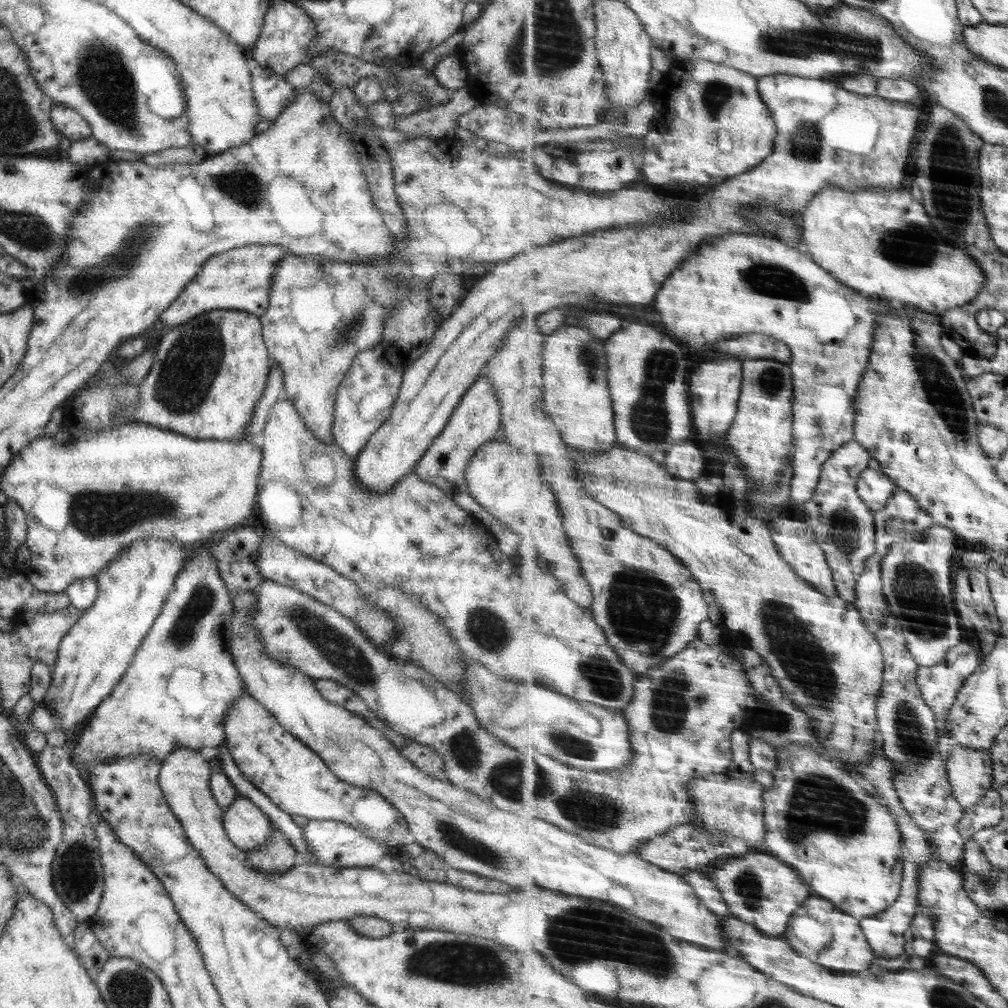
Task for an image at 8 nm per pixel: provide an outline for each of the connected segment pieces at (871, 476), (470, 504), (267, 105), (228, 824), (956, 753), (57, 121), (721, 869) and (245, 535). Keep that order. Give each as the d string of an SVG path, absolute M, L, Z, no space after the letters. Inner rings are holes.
M870 468L862 473L861 481L858 482L858 493L862 496L872 510L884 510L889 502L894 499L900 486L898 483L882 471Z
M480 376L464 393L446 423L444 431L432 442L426 454L418 462L414 472L424 482L429 482L433 486L440 488L445 494L448 494L458 507L462 507L462 510L466 510L466 512L480 520L481 523L484 522L484 526L493 534L493 537L498 541L499 549L504 554L509 557L524 557L522 554L525 555L528 551L521 544L518 534L514 534L506 524L502 524L500 520L482 507L471 496L468 491L468 483L466 483L466 468L469 466L470 460L483 445L495 439L500 439L501 429L500 405L496 398L494 386L488 382L486 376ZM518 552L520 552L520 556L518 556Z
M256 66L251 72L251 86L258 116L263 120L274 120L282 109L292 101L292 86L266 67Z
M238 796L225 809L224 829L230 842L240 850L250 851L266 844L272 834L272 822L252 800Z
M959 743L949 756L948 767L954 794L966 810L980 804L994 786L994 755L990 749Z
M54 104L50 110L50 119L55 130L70 141L80 141L92 137L91 126L72 108Z
M754 852L746 856L740 855L726 860L722 866L717 864L713 868L718 868L714 872L714 878L722 893L726 894L726 900L730 902L734 914L768 932L770 936L784 934L790 928L794 914L812 896L812 888L805 882L801 871L770 854Z
M240 528L240 532L223 531L208 542L210 551L218 560L220 577L232 594L257 588L265 581L259 570L260 538L262 534L253 529Z

